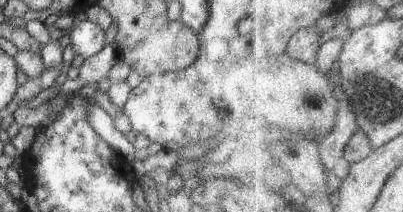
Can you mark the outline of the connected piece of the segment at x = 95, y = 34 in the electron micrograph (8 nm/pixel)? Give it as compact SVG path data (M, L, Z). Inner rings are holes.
M90 20L78 23L70 30L69 36L74 53L85 59L92 57L106 45L105 31Z

